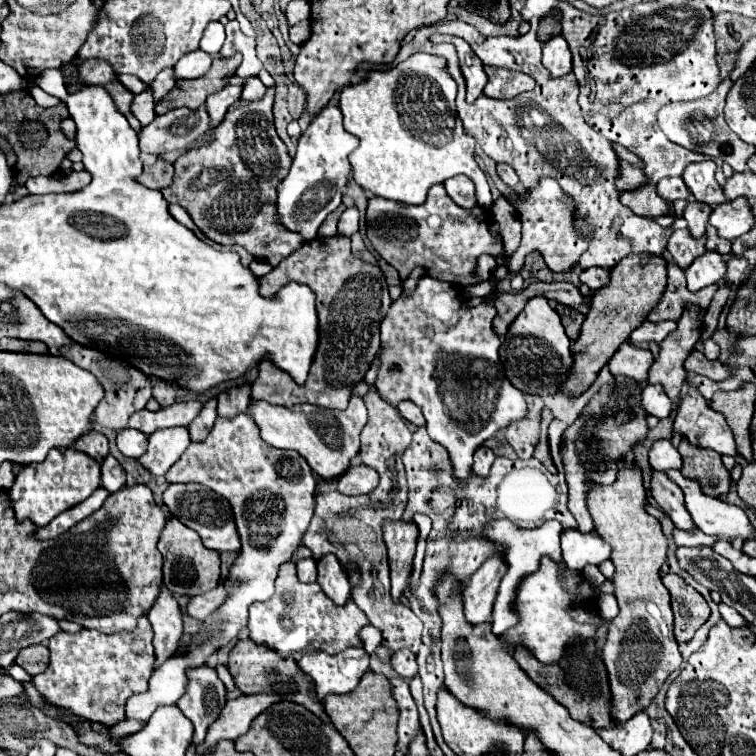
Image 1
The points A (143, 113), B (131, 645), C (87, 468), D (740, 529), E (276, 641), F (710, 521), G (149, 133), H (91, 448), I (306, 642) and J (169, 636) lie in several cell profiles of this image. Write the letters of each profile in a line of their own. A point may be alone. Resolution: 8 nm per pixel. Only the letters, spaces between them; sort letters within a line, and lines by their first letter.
A
B
C
D F
E I
G
H
J

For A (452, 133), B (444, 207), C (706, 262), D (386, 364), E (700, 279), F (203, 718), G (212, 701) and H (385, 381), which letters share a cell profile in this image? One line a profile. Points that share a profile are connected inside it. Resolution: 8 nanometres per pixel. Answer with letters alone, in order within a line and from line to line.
A
B
C E
D H
F G

